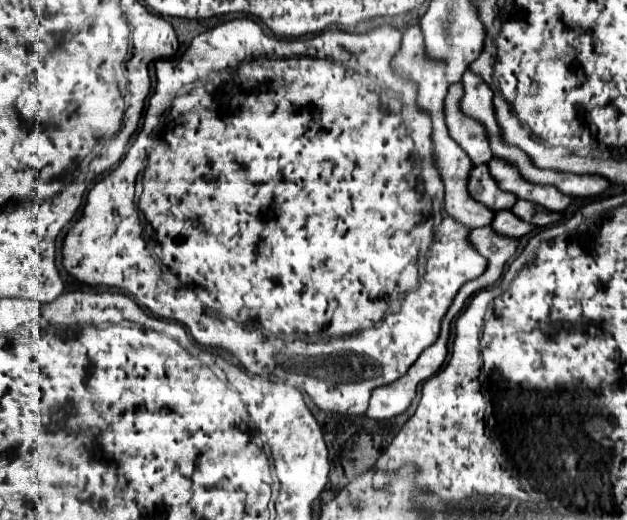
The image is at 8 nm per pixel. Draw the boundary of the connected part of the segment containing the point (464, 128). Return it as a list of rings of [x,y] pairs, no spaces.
[[[461,83],[449,87],[445,97],[445,121],[449,127],[449,135],[469,155],[473,165],[489,163],[493,155],[489,151],[485,131],[481,131],[479,123],[473,123],[473,119],[465,119],[465,115],[457,111],[457,99],[461,99]]]

